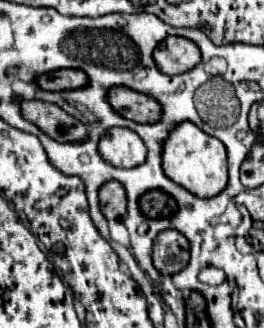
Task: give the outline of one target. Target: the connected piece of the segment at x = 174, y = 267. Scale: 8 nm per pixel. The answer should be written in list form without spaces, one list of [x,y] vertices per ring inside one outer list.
[[[163,230],[153,242],[153,266],[163,276],[181,272],[189,262],[189,242],[177,230]]]

